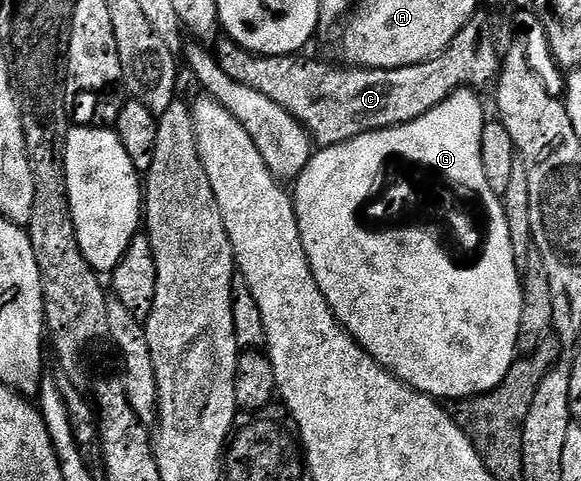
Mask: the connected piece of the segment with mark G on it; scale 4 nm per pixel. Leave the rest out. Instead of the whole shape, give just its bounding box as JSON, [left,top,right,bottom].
[292,88,522,400]

